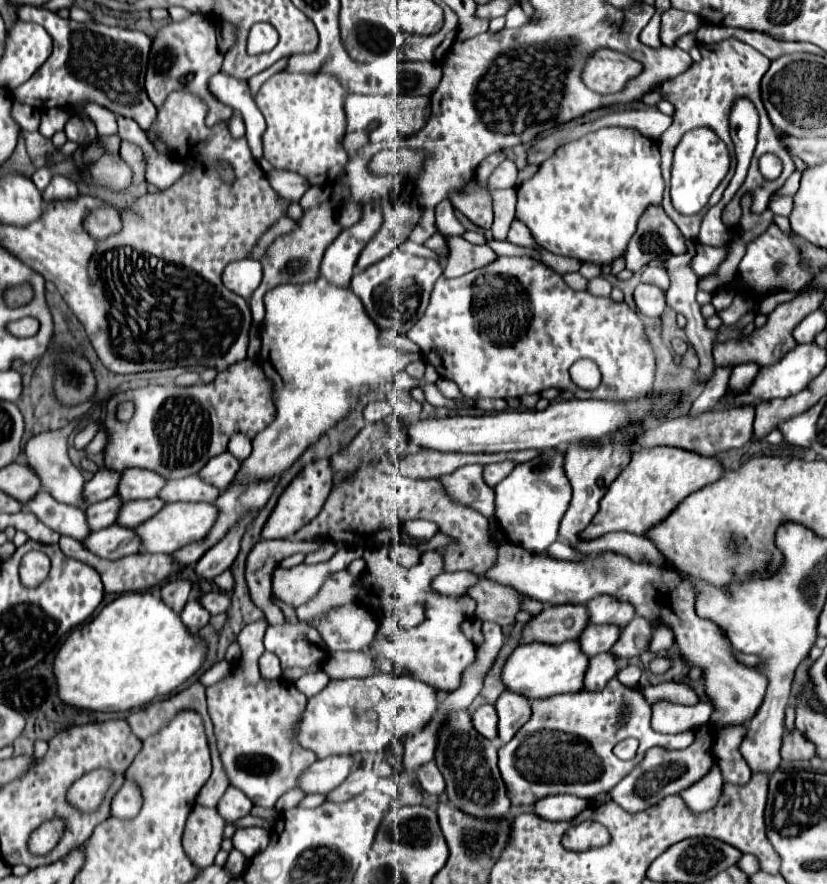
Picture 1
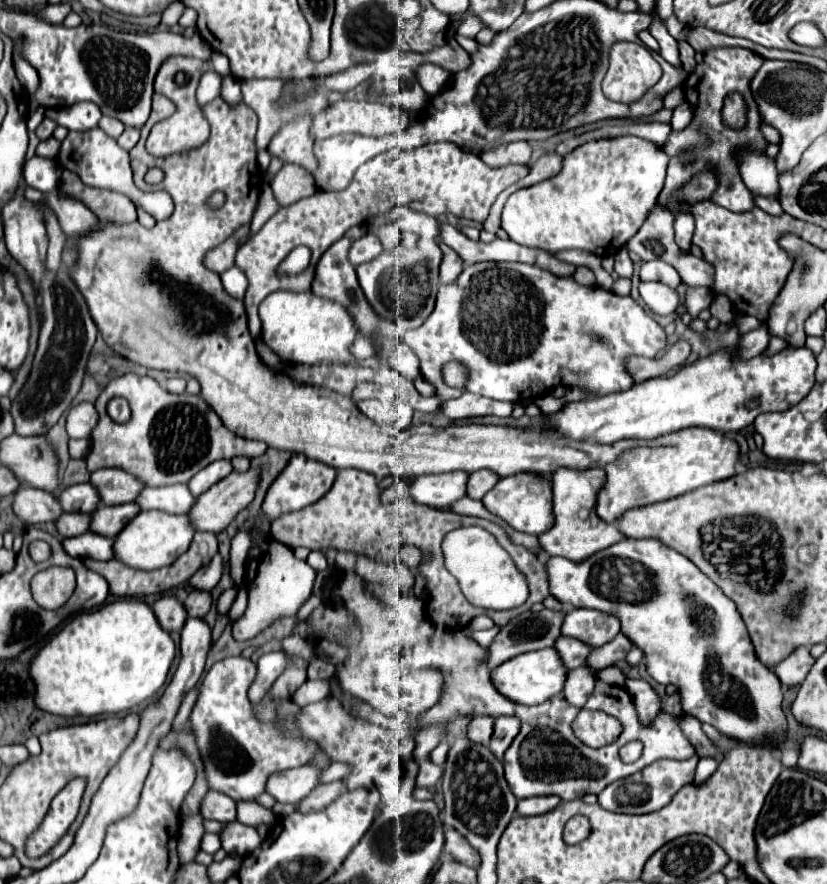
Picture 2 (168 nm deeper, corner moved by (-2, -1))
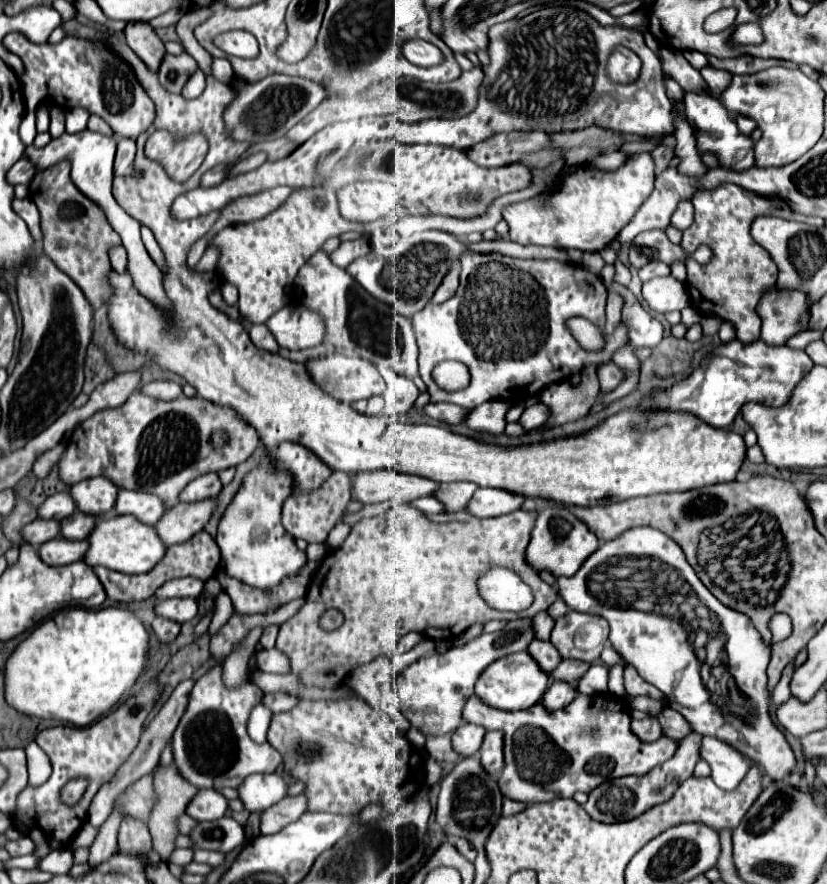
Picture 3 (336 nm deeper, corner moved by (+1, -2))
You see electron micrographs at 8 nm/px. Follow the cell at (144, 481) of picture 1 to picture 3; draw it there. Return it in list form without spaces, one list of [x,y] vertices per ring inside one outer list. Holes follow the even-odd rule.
[[[93,477],[71,485],[79,511],[91,515],[105,515],[115,507],[119,487],[107,477]]]

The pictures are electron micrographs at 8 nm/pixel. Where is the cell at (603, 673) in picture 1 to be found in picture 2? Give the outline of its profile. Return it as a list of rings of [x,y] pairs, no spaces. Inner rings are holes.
[[[582,666],[582,668],[568,672],[566,688],[564,688],[562,694],[564,694],[568,704],[582,708],[586,704],[588,696],[592,694],[592,690],[594,690],[594,684],[596,684],[594,670],[590,670],[588,666]]]

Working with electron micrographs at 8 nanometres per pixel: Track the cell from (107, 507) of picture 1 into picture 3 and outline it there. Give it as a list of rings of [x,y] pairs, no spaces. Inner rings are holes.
[[[35,519],[33,523],[25,525],[21,529],[21,535],[25,541],[31,541],[33,545],[43,545],[45,541],[51,541],[55,537],[61,537],[61,523],[49,521],[49,519]]]

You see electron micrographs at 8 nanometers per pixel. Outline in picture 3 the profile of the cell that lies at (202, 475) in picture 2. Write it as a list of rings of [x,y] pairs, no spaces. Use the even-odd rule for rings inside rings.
[[[205,473],[197,479],[193,479],[185,489],[183,493],[179,495],[181,501],[201,501],[201,499],[209,499],[209,497],[215,497],[219,495],[221,491],[221,481],[219,481],[219,473]]]

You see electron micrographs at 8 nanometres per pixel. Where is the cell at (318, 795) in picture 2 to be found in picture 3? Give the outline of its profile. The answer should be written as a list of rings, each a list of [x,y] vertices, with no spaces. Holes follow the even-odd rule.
[[[295,795],[285,797],[279,801],[279,805],[273,805],[271,809],[261,813],[261,835],[273,835],[279,833],[285,825],[291,821],[297,821],[307,811],[307,795]]]

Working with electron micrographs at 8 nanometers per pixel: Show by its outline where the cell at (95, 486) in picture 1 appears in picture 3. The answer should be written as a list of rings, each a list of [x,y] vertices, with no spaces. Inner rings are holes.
[[[63,491],[63,493],[55,493],[55,495],[47,497],[47,501],[39,507],[39,517],[61,521],[61,519],[73,515],[75,509],[77,509],[75,499],[71,497],[69,491]]]

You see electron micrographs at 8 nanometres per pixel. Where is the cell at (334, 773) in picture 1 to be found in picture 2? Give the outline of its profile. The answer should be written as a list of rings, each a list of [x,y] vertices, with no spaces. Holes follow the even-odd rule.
[[[298,766],[286,772],[278,772],[270,776],[266,784],[266,792],[282,804],[296,804],[304,796],[310,794],[318,786],[320,768],[314,766]]]

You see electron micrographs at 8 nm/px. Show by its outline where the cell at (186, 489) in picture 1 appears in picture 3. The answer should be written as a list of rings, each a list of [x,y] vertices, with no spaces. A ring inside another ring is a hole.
[[[121,489],[115,503],[115,511],[119,515],[135,515],[141,521],[147,521],[147,525],[155,525],[155,521],[163,517],[167,507],[157,495]]]

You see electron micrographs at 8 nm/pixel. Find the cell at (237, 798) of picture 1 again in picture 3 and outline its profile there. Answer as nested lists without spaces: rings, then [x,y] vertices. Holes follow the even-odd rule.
[[[201,789],[191,801],[191,805],[187,805],[187,815],[193,817],[195,821],[215,821],[225,817],[227,807],[229,803],[219,791]]]

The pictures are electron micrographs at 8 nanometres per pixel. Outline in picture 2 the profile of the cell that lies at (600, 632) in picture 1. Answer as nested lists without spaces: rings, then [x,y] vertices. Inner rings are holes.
[[[560,636],[560,640],[554,642],[554,650],[558,652],[558,656],[562,656],[562,664],[566,664],[568,670],[584,666],[586,656],[590,654],[590,646],[566,636]]]

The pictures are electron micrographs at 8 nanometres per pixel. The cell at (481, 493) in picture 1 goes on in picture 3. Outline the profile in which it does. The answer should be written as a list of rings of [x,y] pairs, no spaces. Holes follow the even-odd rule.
[[[381,469],[375,473],[357,473],[353,485],[353,499],[361,503],[411,503],[419,497],[435,495],[439,483],[419,475],[407,475],[393,469]]]

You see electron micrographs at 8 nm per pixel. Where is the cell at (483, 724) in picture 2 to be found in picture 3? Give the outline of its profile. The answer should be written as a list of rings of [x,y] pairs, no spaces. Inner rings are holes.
[[[465,723],[457,727],[457,731],[453,733],[455,751],[461,755],[475,755],[483,743],[485,733],[487,731],[481,725],[473,725],[473,723]]]

